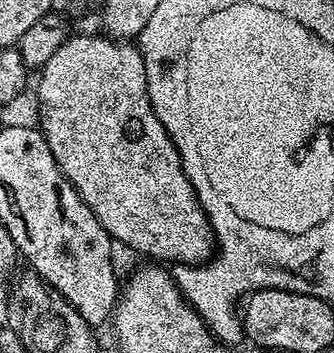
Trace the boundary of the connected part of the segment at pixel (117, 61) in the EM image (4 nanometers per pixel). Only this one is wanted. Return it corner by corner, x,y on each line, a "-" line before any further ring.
104,34
99,35
69,35
66,43
58,46
58,50
54,50
54,54
50,54
50,58
43,68
39,69
40,85
36,88
36,100
40,103
38,127
50,146
50,154
54,154
54,162
58,162
64,177
76,187
78,194
86,202
86,206
90,206
94,218
98,218
100,225
107,230
117,245
125,244
126,247
133,248
134,251
141,252
144,256
153,256
156,259
153,261
167,262
169,265
195,266
205,263
214,255
216,237
212,234
208,216
204,213
204,207
200,205
200,199
196,196
194,186
187,174
184,173
178,150
166,134
166,126
162,126
162,122
158,122
158,114
154,114
154,106
150,102
150,94
146,86
146,66
142,62
140,49
135,43
121,42

